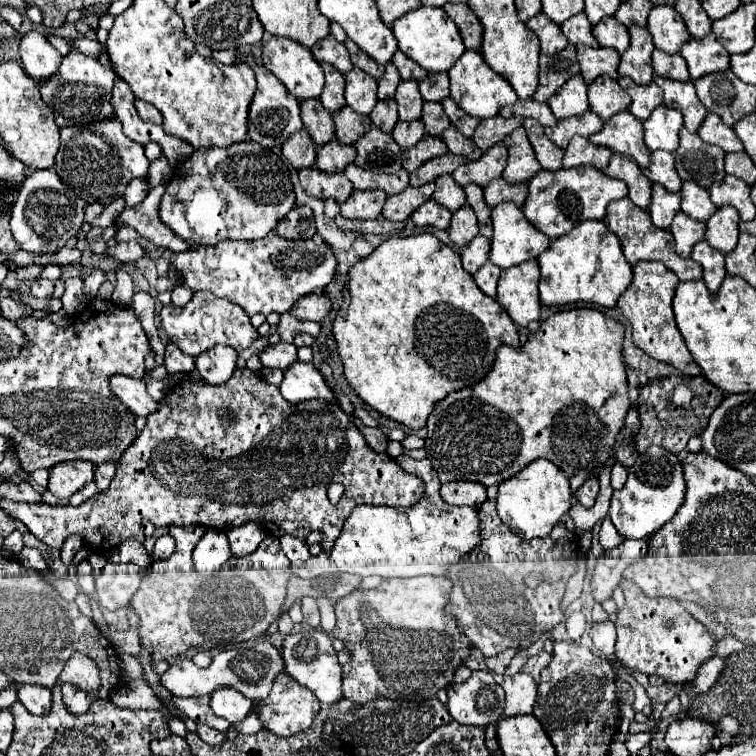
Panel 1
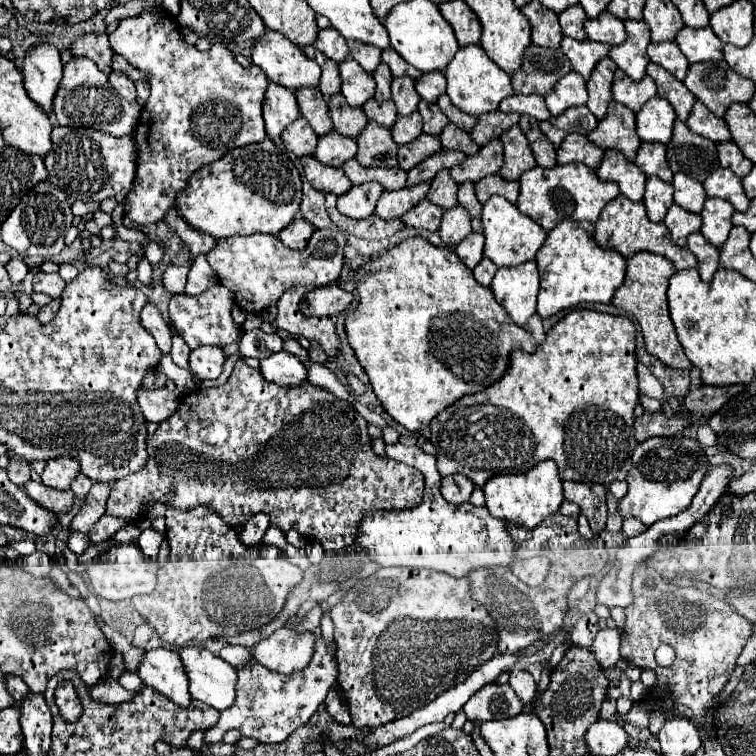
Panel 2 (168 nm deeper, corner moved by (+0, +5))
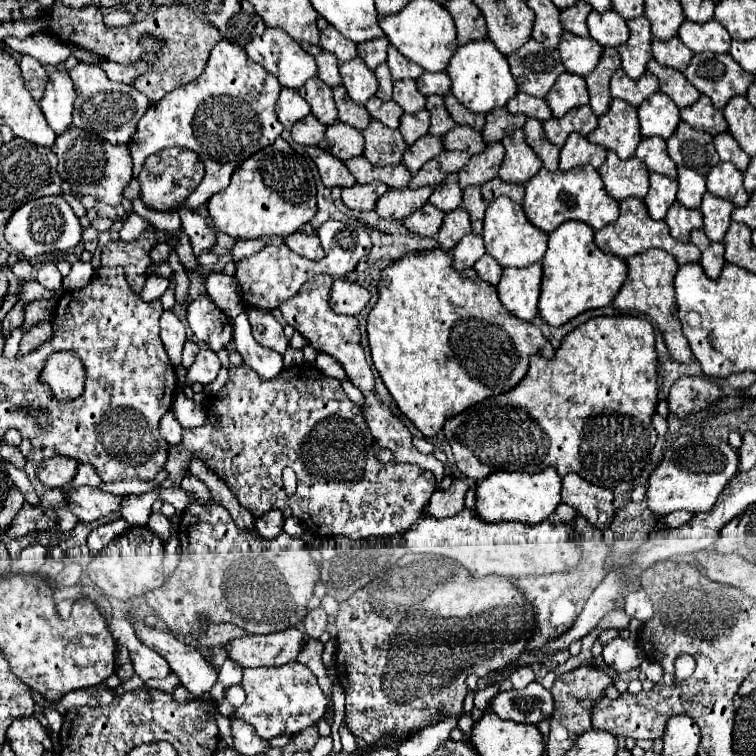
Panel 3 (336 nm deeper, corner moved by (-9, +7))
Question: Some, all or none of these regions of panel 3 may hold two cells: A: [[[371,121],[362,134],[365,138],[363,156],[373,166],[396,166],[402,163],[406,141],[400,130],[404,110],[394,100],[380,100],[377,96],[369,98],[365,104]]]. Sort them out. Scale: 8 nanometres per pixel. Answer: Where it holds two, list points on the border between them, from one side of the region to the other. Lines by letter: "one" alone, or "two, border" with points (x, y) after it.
A: two, border (371, 119), (376, 119), (396, 129)

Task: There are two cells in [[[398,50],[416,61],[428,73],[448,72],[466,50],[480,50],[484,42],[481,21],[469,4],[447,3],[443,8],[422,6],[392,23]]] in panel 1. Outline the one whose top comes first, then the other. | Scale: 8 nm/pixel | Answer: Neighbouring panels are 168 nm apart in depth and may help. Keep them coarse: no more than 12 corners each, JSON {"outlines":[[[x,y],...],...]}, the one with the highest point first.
{"outlines":[[[447,3],[466,50],[480,50],[483,25],[469,4]],[[422,6],[392,23],[398,50],[428,73],[466,48],[455,22]]]}

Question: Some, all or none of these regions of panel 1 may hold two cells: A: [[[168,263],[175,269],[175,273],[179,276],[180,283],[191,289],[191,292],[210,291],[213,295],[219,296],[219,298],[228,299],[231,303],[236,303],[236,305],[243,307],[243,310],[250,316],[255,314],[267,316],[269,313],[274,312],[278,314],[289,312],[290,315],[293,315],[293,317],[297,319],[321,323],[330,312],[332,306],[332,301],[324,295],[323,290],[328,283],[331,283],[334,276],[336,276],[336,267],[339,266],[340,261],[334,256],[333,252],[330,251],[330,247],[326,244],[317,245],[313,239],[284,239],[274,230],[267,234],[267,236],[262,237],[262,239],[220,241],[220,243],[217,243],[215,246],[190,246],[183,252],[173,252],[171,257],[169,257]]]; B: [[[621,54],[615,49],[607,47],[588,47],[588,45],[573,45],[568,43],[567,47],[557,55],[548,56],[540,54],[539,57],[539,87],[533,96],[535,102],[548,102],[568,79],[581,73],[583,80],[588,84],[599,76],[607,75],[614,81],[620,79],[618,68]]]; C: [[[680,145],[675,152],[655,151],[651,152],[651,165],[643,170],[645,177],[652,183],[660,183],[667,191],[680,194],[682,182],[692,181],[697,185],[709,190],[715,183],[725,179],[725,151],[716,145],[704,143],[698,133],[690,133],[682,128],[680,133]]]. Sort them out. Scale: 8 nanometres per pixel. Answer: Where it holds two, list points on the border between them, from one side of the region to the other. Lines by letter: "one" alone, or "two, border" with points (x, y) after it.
A: two, border (322, 291), (318, 290), (304, 294), (289, 311)
B: two, border (576, 45), (576, 59), (580, 72)
C: two, border (674, 152), (674, 166), (682, 181)

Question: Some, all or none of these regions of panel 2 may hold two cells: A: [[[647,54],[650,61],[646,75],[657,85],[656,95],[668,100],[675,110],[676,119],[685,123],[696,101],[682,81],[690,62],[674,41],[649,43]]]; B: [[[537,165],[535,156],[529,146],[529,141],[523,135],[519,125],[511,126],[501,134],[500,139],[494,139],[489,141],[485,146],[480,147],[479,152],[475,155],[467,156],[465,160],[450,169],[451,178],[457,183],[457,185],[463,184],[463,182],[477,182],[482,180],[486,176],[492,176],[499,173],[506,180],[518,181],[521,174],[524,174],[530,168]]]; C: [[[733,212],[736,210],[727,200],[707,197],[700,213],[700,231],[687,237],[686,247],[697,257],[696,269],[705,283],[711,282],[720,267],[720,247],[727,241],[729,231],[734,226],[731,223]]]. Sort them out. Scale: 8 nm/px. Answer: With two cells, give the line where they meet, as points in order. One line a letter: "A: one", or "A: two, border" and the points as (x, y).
A: two, border (650, 61), (661, 65), (681, 81)
B: two, border (500, 139), (503, 147), (503, 161), (498, 169), (499, 172)
C: two, border (700, 230), (713, 245), (719, 248)

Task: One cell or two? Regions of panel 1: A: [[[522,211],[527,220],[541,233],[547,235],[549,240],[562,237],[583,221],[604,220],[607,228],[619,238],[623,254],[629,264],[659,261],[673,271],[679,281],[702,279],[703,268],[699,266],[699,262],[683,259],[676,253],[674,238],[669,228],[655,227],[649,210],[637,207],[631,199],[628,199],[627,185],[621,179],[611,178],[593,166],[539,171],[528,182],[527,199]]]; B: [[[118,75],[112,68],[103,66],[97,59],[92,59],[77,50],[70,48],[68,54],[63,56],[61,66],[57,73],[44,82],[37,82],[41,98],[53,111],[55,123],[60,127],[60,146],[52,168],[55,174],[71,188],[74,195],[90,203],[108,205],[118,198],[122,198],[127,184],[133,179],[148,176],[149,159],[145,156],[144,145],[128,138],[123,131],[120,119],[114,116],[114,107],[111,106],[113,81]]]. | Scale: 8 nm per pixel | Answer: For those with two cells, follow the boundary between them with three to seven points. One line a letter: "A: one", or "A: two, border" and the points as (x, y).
A: two, border (627, 196), (614, 199), (606, 207), (604, 219)
B: two, border (113, 116), (94, 120), (86, 125), (68, 125), (60, 128)

